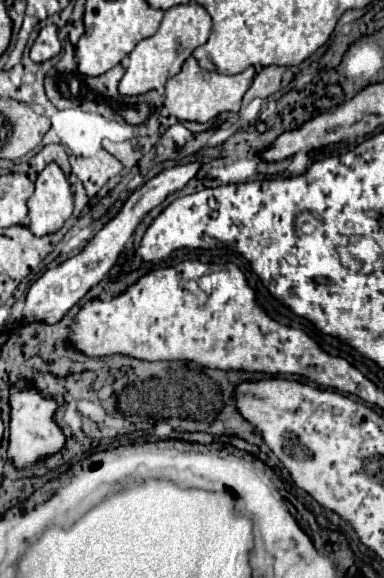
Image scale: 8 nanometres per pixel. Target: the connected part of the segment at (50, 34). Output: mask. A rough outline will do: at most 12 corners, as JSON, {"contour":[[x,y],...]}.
{"contour":[[57,26],[41,28],[31,60],[45,62],[61,52]]}

